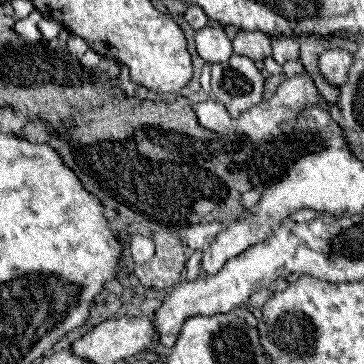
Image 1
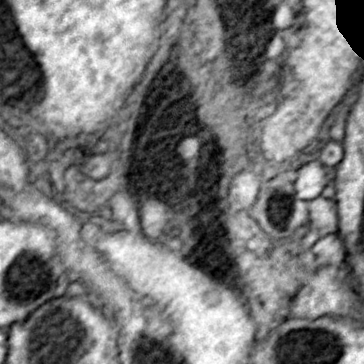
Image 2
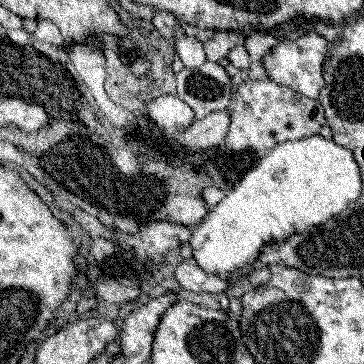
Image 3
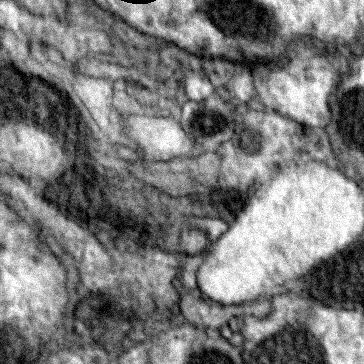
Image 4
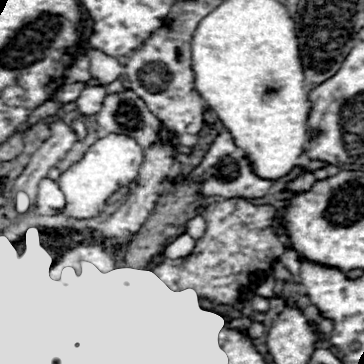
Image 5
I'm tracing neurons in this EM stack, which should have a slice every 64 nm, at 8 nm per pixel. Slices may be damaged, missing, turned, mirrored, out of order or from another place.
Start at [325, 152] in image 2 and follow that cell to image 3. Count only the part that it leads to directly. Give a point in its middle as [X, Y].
[165, 23]

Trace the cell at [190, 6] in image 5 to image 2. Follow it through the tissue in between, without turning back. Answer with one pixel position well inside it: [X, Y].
[268, 285]

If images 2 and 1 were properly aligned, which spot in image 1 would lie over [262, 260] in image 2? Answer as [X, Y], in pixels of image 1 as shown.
[277, 114]

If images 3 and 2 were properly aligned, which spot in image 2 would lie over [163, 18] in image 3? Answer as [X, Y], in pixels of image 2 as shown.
[335, 150]

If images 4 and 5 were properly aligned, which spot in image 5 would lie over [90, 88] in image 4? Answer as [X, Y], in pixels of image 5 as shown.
[45, 202]

